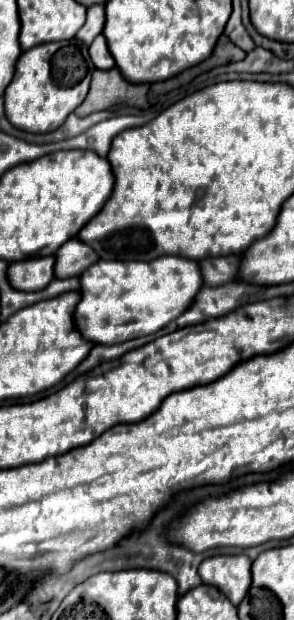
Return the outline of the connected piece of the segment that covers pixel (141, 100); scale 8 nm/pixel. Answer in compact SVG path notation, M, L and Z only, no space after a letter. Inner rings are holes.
M117 67L109 71L95 71L91 81L91 91L87 99L75 109L79 117L91 115L95 111L111 109L115 105L131 105L139 109L147 109L147 89L149 85L133 85L123 79Z

